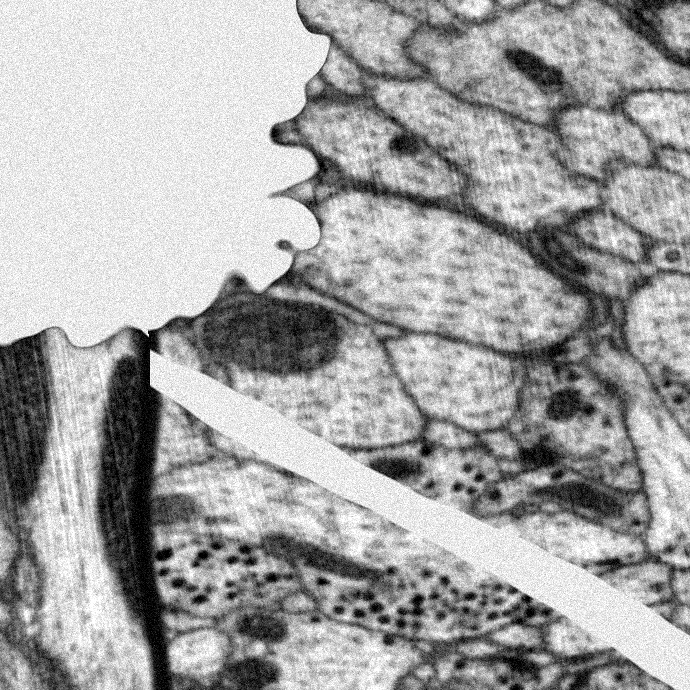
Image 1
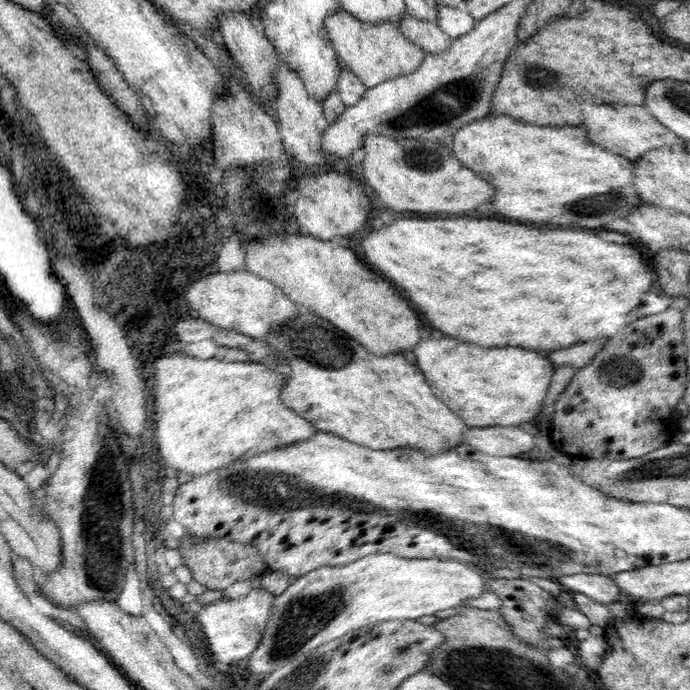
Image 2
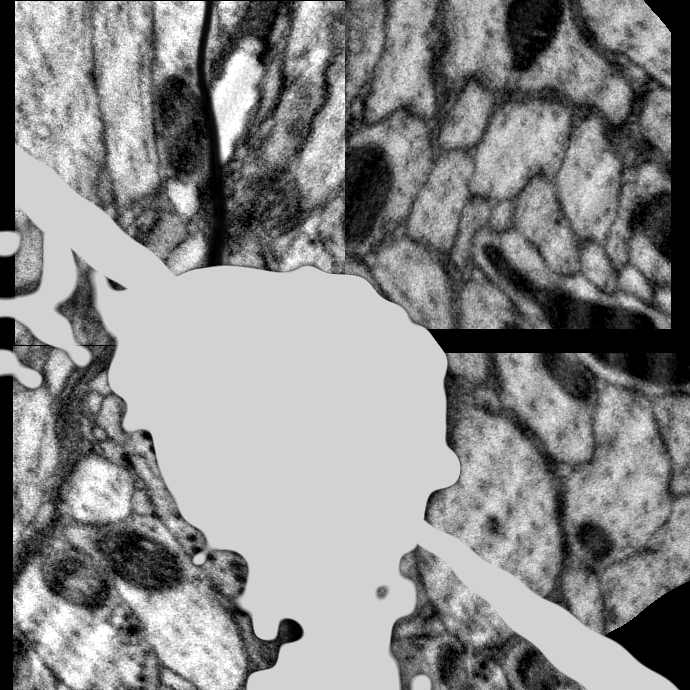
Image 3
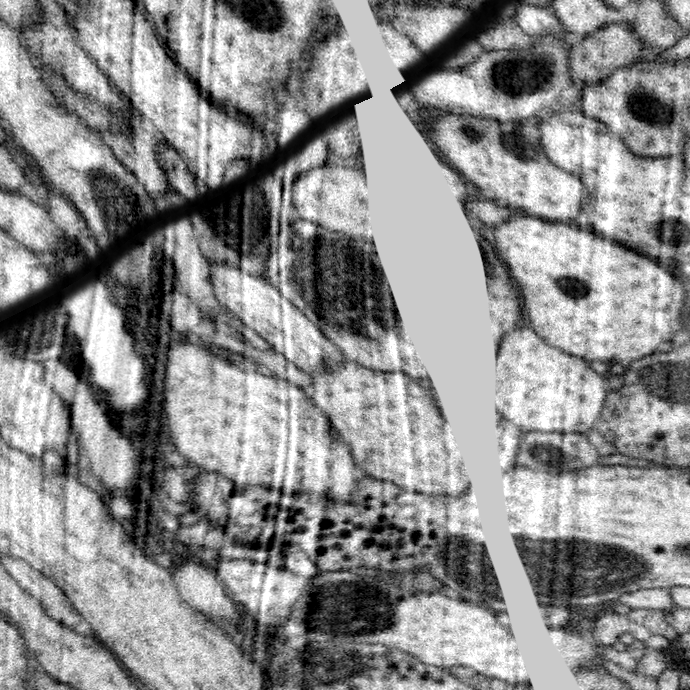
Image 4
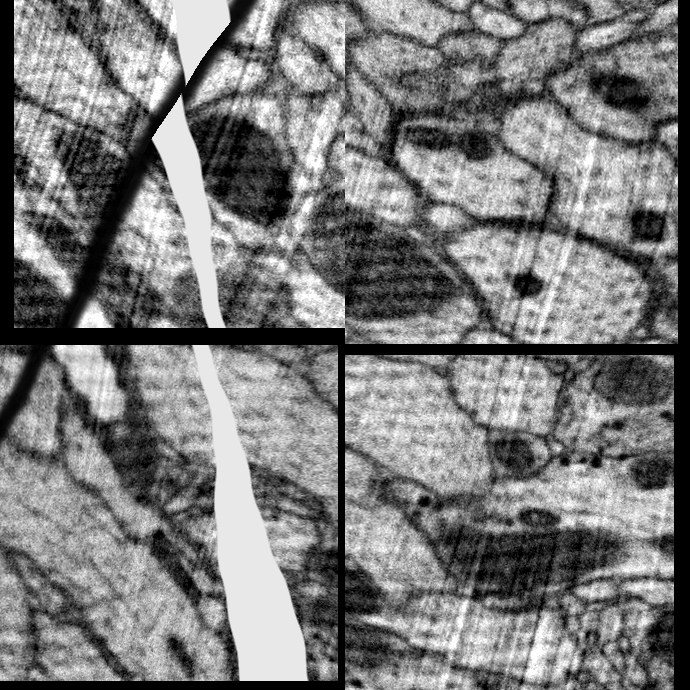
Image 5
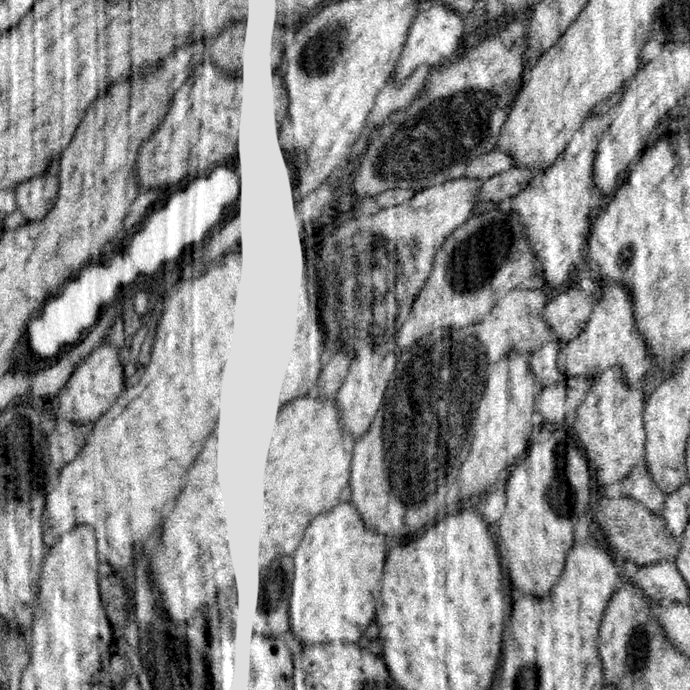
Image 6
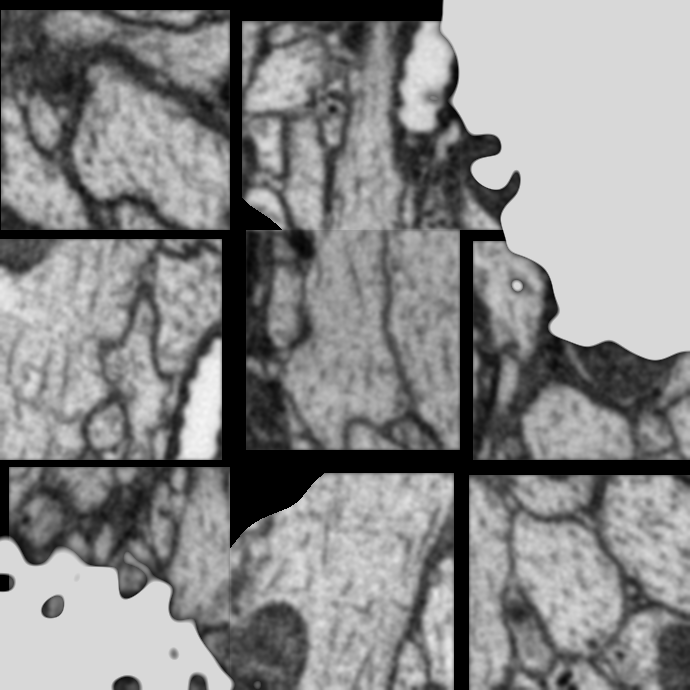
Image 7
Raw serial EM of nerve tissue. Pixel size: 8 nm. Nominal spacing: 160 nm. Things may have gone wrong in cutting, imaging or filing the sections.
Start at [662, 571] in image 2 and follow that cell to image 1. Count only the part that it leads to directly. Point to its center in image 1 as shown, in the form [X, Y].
[633, 588]

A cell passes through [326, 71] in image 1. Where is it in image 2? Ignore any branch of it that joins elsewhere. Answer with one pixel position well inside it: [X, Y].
[351, 90]

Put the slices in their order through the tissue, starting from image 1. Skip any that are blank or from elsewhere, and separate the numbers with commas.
1, 2, 3, 4, 5, 6, 7

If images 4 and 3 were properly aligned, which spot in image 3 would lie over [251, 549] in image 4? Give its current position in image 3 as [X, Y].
[144, 474]

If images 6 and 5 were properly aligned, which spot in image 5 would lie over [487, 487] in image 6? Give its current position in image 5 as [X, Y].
[462, 227]

